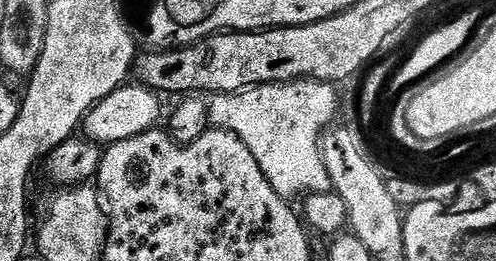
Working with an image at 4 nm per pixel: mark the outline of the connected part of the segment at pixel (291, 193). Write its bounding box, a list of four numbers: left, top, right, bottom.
[209,80,338,201]

